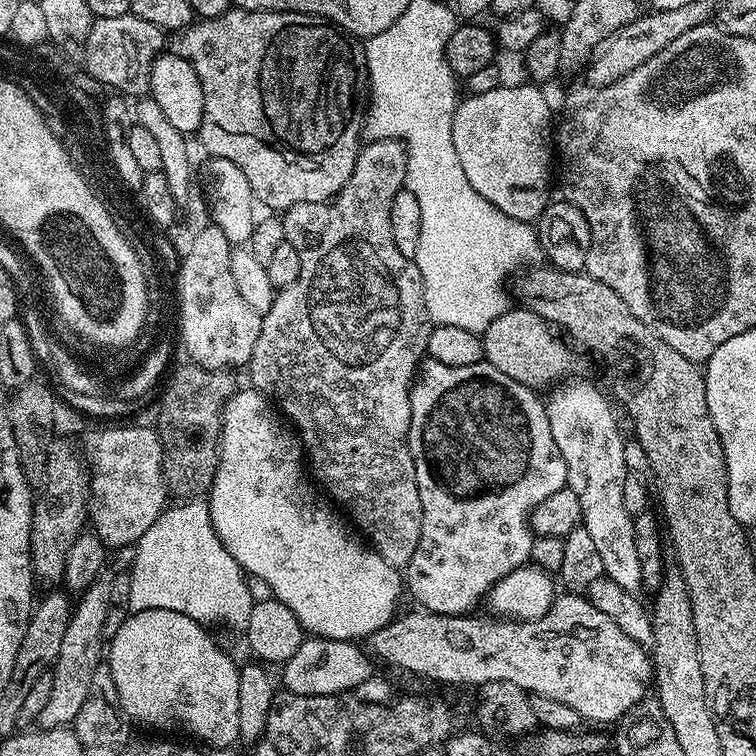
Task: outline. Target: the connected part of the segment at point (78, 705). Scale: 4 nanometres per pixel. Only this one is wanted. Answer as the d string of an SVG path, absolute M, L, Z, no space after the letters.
M101 574L75 601L72 617L62 638L62 646L58 649L58 658L50 669L54 687L50 689L50 699L40 715L40 728L63 728L71 725L78 710L82 710L82 702L86 702L86 694L90 694L90 682L94 682L94 670L102 663L106 652L104 627L106 614L110 614L111 589L111 579Z

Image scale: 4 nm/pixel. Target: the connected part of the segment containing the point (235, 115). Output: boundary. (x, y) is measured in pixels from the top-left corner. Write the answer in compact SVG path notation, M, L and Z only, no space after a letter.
M232 6L220 16L209 20L197 19L179 33L178 39L180 39L178 45L180 55L186 57L190 66L194 66L194 74L198 74L198 82L202 82L204 113L198 139L201 146L208 151L209 157L217 156L234 162L234 166L238 166L238 170L242 170L242 174L246 174L247 180L250 181L253 196L263 207L265 204L268 210L287 210L302 202L322 204L340 193L354 170L356 156L362 147L360 132L362 136L366 128L366 101L370 96L364 44L357 37L322 16L311 16L305 12L251 12L245 8Z

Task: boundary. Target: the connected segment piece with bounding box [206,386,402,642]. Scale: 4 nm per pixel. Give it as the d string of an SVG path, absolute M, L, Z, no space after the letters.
M251 386L245 388L245 392L244 389L236 391L236 393L229 398L227 406L224 407L224 418L220 426L220 461L216 467L216 477L212 483L210 495L206 500L210 514L212 515L214 530L222 542L222 546L226 546L226 550L230 550L230 554L239 562L240 567L244 569L245 573L247 573L248 576L257 576L258 578L264 579L265 582L269 584L273 597L285 603L286 606L294 612L294 617L298 618L298 622L301 623L305 633L311 634L312 636L330 638L331 640L363 641L370 634L374 634L374 630L382 630L387 624L391 624L394 617L397 615L398 609L396 609L396 603L400 600L400 592L402 596L401 573L397 571L397 569L391 568L388 563L377 554L375 548L365 543L365 541L349 527L345 517L321 495L317 485L313 483L309 473L306 471L306 453L299 439L297 439L287 427L284 429L283 426L280 425L281 417L278 415L277 409L270 403L269 397L264 396L261 392L257 392L256 389Z

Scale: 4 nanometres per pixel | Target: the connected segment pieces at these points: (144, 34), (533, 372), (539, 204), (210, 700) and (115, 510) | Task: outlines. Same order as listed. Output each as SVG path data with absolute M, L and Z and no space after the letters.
M131 12L106 18L98 16L90 26L90 38L86 38L82 49L84 64L88 72L100 84L109 84L112 90L125 97L140 98L148 92L150 70L156 57L165 51L166 33L163 28L154 26L154 22L146 22L146 18L133 16Z
M523 306L509 307L507 312L494 318L494 322L490 322L488 329L482 333L484 360L502 370L502 374L514 378L514 382L522 382L527 388L547 389L555 385L561 379L559 376L572 364L571 350L555 334L553 325L547 324L530 309Z
M523 83L516 84L513 88L501 86L494 90L486 90L486 94L478 94L477 96L465 95L465 100L463 97L457 103L454 114L454 150L458 150L458 162L462 162L462 171L466 173L466 179L470 181L470 186L474 186L474 190L478 190L478 194L482 194L482 198L486 198L494 206L498 206L498 210L502 210L502 214L510 214L510 218L536 222L539 221L542 210L550 202L548 183L551 180L553 183L554 180L554 112L552 116L552 108L548 105L547 98L540 93L543 91L535 83Z
M142 610L132 612L122 622L120 629L110 638L110 647L106 652L106 663L112 677L114 686L118 686L118 698L122 702L122 710L127 714L129 721L140 724L149 724L152 728L181 728L188 737L201 745L208 744L209 749L232 748L240 740L240 727L238 726L238 674L240 668L222 649L216 645L216 640L211 636L209 629L194 618L186 618L186 614L178 614L178 610Z
M155 427L148 428L92 428L84 436L84 444L82 440L82 455L88 465L88 514L87 519L90 521L91 531L98 534L100 541L109 549L124 548L135 545L136 541L142 538L142 534L146 530L150 530L150 526L154 524L157 518L164 513L166 501L169 499L170 493L168 487L164 485L164 451L160 445L160 433Z

